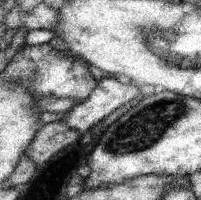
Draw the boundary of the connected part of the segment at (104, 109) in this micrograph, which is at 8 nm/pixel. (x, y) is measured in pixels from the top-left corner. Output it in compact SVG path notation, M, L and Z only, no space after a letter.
M103 77L83 102L75 104L57 121L69 124L81 135L137 95L141 95L141 91L133 82Z

